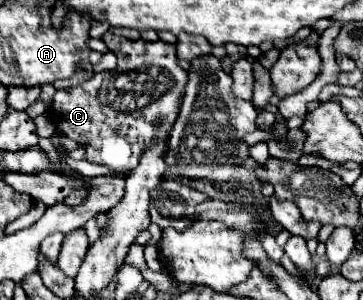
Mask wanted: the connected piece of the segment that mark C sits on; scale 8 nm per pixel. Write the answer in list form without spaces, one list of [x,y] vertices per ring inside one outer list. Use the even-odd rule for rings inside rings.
[[[105,33],[101,41],[117,55],[117,67],[113,71],[103,71],[95,73],[93,79],[85,81],[85,85],[75,85],[69,89],[61,89],[55,93],[49,115],[55,123],[55,127],[73,139],[79,147],[85,147],[85,159],[91,163],[101,163],[113,173],[129,173],[133,165],[139,163],[141,153],[157,139],[157,129],[155,129],[155,119],[163,117],[161,123],[161,139],[167,137],[171,131],[185,93],[185,83],[187,83],[187,71],[183,71],[177,65],[177,53],[175,47],[165,43],[165,41],[131,41],[113,33]]]

